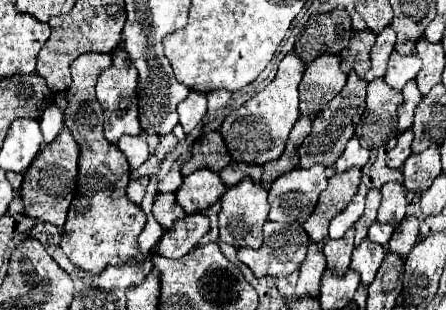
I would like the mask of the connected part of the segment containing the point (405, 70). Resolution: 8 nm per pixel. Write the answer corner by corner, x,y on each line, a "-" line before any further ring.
392,53
390,61
388,61
388,71
384,75
386,83
394,89
402,89
410,79
414,79
420,71
420,59
416,53
410,55
400,55
400,53

